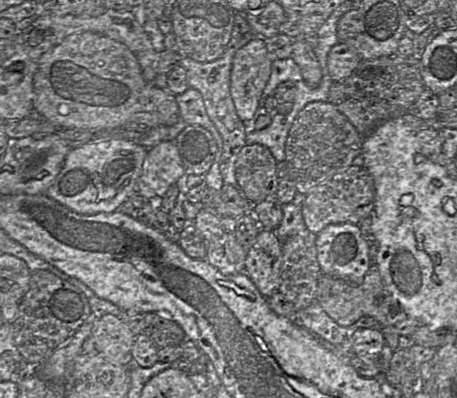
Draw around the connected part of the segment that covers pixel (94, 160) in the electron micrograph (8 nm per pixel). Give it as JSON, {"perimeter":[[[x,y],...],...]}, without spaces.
{"perimeter":[[[125,139],[90,142],[71,149],[45,194],[79,214],[112,213],[128,199],[142,174],[148,149]]]}

